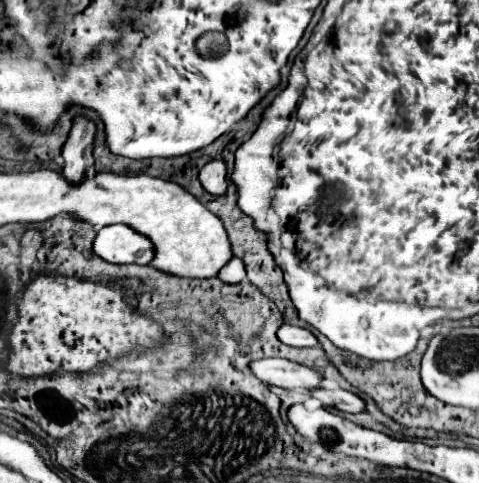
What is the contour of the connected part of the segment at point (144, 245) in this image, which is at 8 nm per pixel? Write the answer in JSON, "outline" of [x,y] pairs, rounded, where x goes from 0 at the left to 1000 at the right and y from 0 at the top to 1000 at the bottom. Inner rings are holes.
{"outline":[[[267,466],[213,470],[196,495],[196,524],[225,545],[309,549],[322,532],[317,503]]]}

